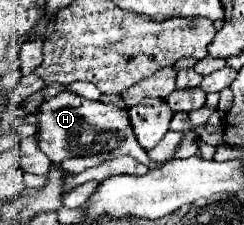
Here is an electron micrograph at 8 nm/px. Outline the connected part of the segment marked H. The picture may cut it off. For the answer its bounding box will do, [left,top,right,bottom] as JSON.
[38,92,162,174]

